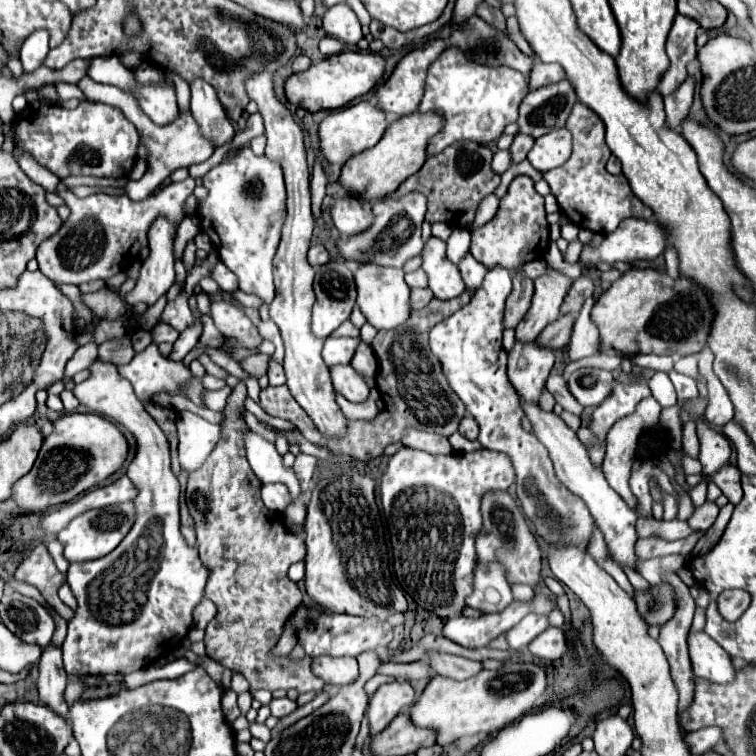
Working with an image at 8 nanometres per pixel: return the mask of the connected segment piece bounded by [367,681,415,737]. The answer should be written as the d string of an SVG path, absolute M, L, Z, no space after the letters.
M409 681L381 685L367 707L371 737L379 735L409 703L415 701L415 691Z

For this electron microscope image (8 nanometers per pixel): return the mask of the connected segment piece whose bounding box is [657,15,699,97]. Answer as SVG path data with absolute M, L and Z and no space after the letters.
M675 15L673 27L669 31L667 37L667 57L669 57L669 67L667 71L661 75L659 87L657 91L665 97L669 95L677 83L681 83L681 79L685 79L687 75L687 63L695 59L695 35L699 31L699 23L683 17L683 15Z

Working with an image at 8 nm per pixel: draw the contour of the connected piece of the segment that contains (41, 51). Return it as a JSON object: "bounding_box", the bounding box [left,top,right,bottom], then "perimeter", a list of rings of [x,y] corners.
{"bounding_box":[21,29,49,71],"perimeter":[[[47,29],[33,31],[21,45],[23,71],[35,71],[43,63],[47,53],[49,53],[49,31]]]}

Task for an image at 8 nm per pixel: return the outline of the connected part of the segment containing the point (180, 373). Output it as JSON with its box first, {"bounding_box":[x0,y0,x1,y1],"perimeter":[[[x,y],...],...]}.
{"bounding_box":[117,343,193,403],"perimeter":[[[155,343],[137,353],[127,365],[119,365],[117,371],[133,385],[135,395],[143,403],[151,401],[157,393],[167,393],[171,397],[185,395],[183,387],[193,377],[182,362],[165,359]]]}

